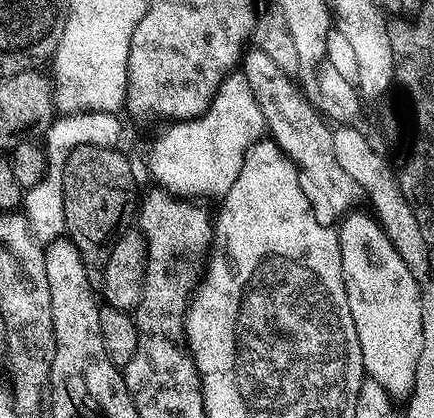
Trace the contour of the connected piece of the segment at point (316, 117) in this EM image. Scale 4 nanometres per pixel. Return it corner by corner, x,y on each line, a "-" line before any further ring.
248,49
241,58
241,73
249,82
257,108
261,108
263,125
270,141
278,144
298,168
299,183
313,208
313,216
317,216
317,224
335,226
348,213
355,197
360,197
361,191
353,176
349,176
341,164
337,164
332,127
320,109
305,98
296,79
277,68
277,63
265,56
265,52

